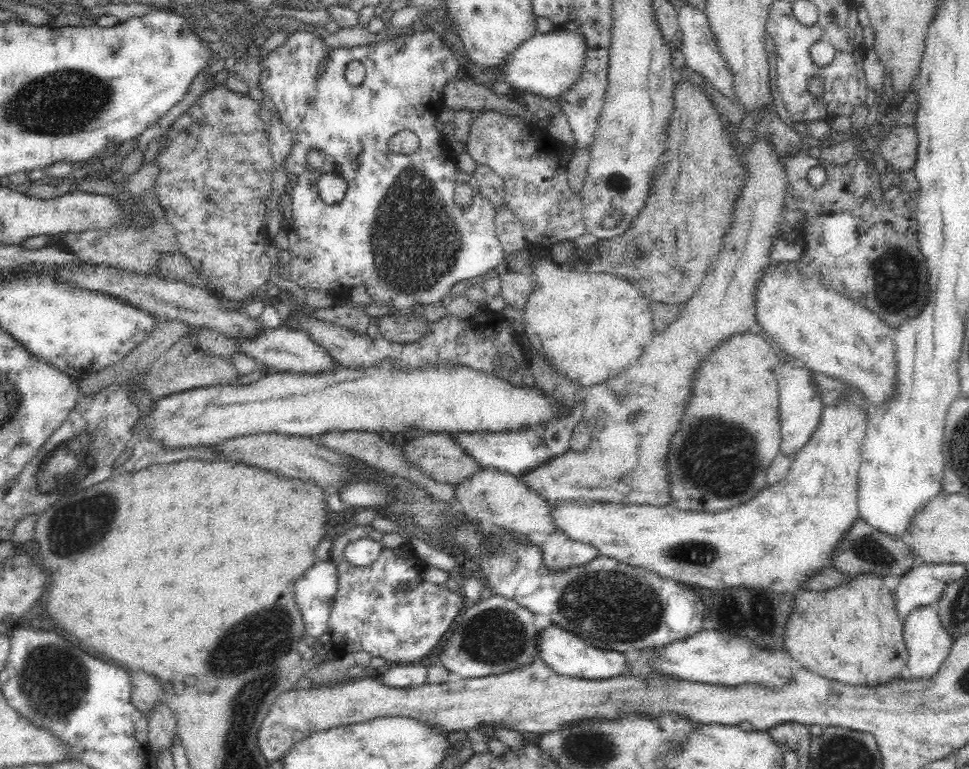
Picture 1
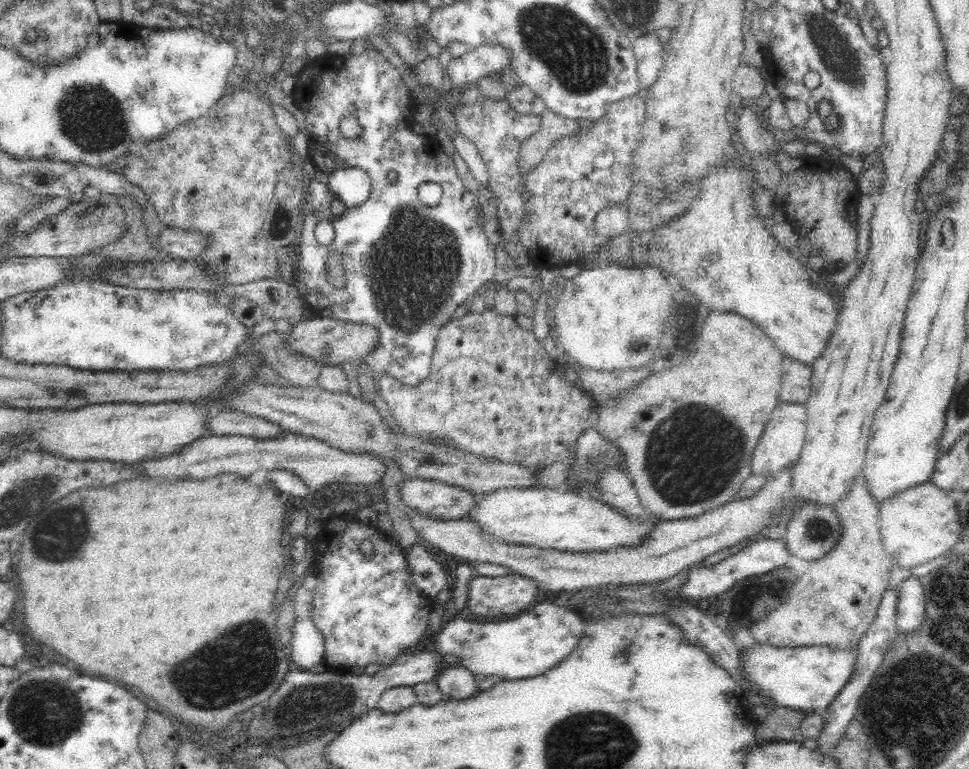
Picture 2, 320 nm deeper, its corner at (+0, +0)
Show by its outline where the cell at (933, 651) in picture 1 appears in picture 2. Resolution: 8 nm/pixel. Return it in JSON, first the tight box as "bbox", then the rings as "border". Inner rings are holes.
{"bbox":[896,575,926,635],"border":[[[911,575],[896,588],[896,622],[900,635],[914,632],[924,622],[926,603],[921,579]]]}

